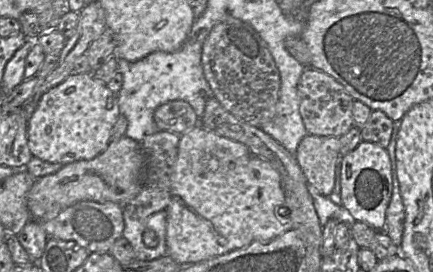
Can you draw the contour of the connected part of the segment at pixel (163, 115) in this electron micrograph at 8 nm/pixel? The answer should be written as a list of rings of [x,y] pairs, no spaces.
[[[175,100],[159,106],[154,112],[159,131],[181,136],[199,124],[194,109],[184,100]]]

